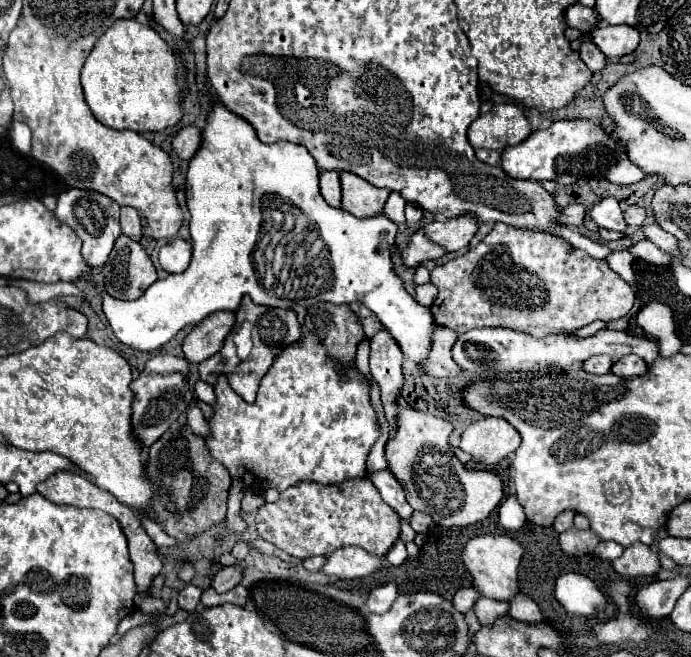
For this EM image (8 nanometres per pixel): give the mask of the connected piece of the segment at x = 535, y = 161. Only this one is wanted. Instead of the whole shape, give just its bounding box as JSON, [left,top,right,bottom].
[502,120,644,186]

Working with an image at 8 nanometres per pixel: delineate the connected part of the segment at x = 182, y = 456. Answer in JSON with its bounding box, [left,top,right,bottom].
[148,424,230,542]

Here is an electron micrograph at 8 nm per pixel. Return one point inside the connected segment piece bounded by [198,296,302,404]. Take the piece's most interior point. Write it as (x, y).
(275, 328)

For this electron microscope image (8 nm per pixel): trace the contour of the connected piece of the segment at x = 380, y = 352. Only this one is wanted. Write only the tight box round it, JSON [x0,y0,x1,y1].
[370,330,402,436]

